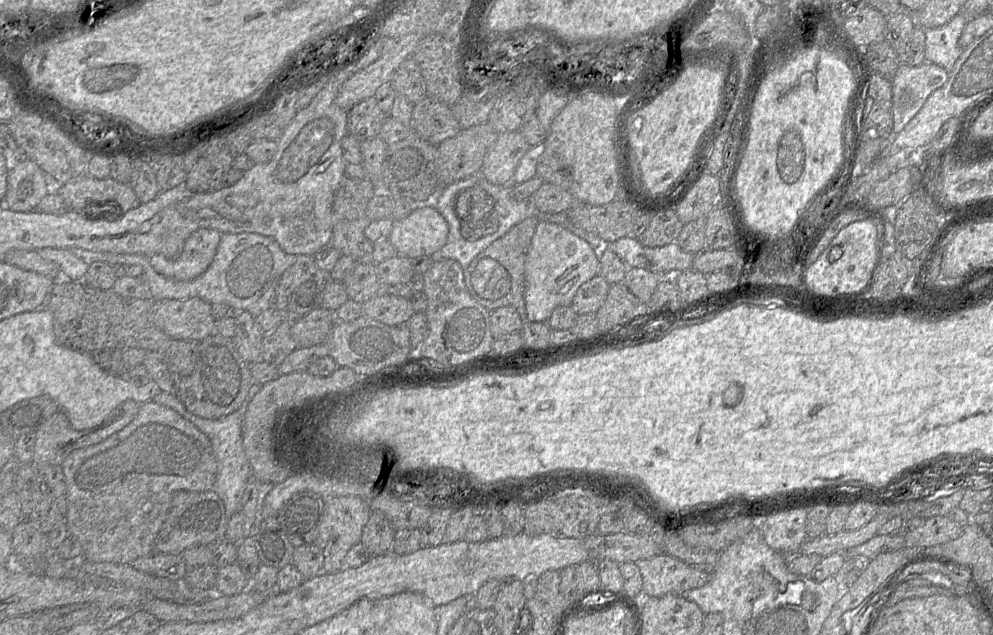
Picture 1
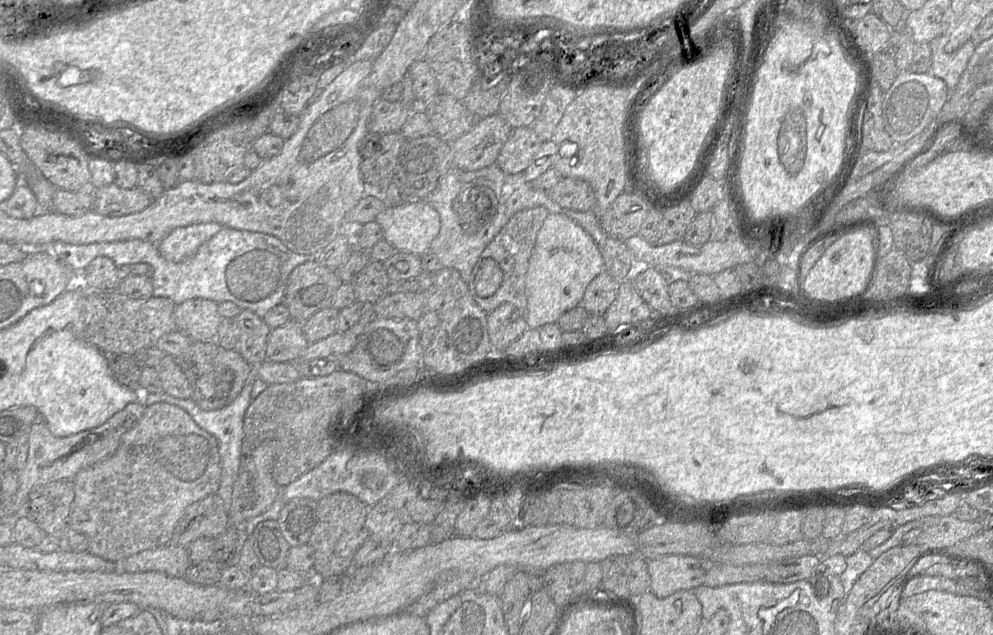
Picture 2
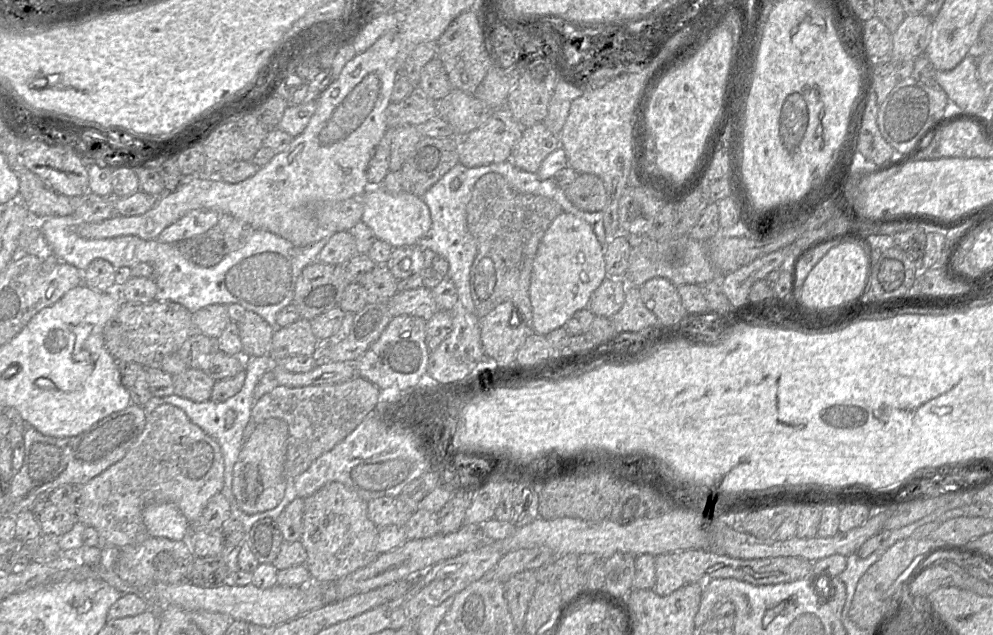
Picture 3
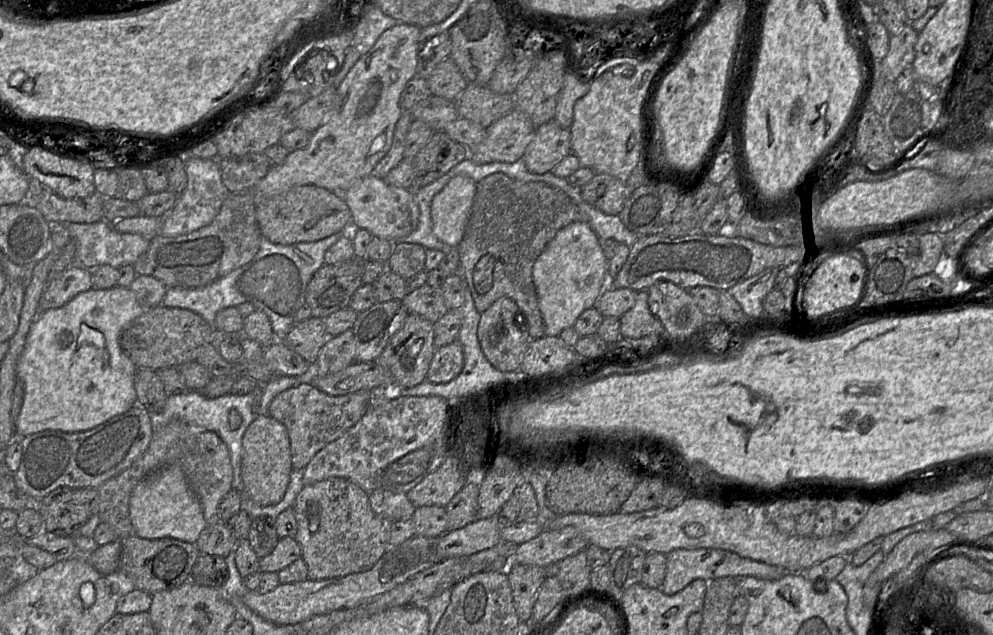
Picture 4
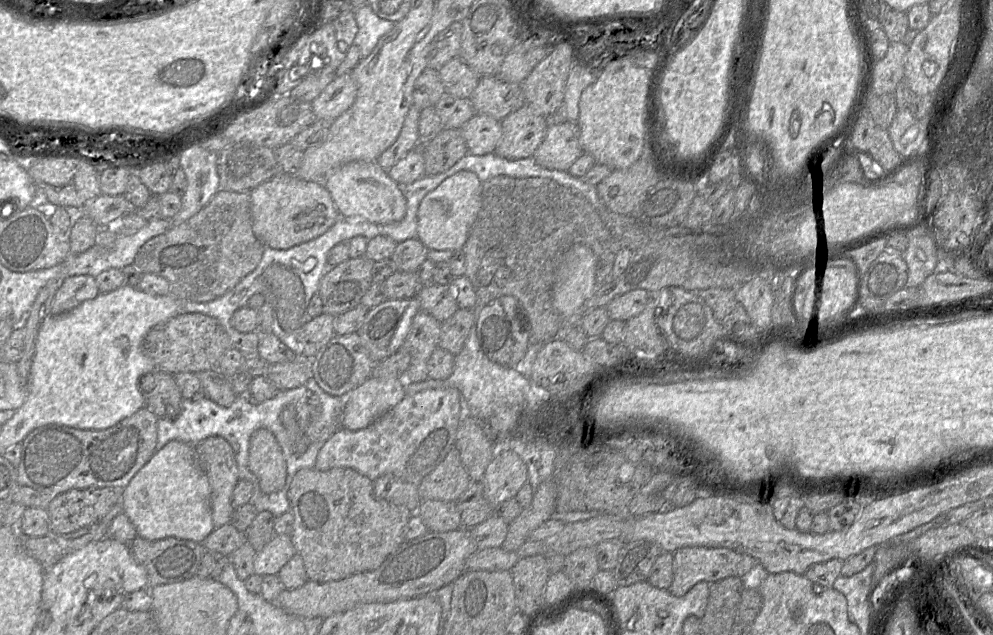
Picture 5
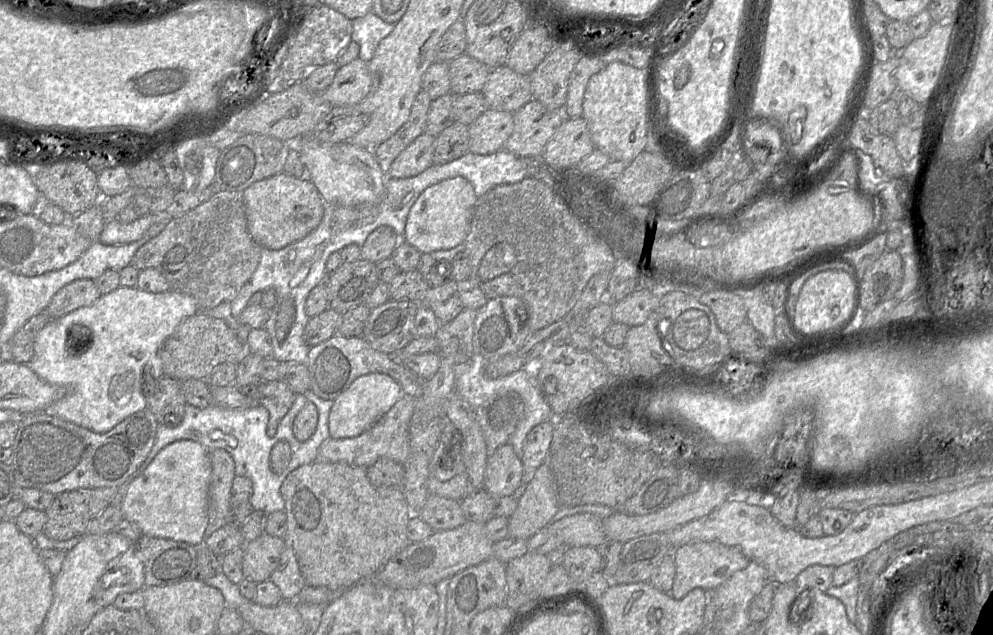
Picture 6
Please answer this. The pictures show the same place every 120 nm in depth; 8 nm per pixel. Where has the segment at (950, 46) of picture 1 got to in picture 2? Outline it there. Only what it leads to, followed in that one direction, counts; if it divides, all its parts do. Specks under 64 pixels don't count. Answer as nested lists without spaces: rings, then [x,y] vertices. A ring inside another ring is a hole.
[[[945,32],[931,40],[929,45],[932,52],[930,73],[935,77],[942,79],[946,83],[950,93],[950,91],[954,90],[956,87],[961,74],[966,68],[966,65],[975,50],[975,45],[970,39],[956,51],[947,53],[945,51]]]

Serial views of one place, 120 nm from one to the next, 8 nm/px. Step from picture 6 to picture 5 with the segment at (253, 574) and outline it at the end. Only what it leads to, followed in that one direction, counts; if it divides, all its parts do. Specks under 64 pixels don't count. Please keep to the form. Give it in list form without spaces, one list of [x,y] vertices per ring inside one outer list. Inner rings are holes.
[[[275,535],[254,558],[254,574],[278,575],[281,568],[296,554],[290,535]]]

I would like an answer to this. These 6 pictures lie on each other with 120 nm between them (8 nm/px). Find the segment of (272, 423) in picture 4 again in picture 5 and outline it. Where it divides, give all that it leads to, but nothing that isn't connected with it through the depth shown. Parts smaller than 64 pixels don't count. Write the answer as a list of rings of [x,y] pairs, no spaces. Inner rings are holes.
[[[261,428],[252,433],[248,467],[257,477],[263,493],[271,494],[284,487],[287,464],[281,447],[268,429]]]

